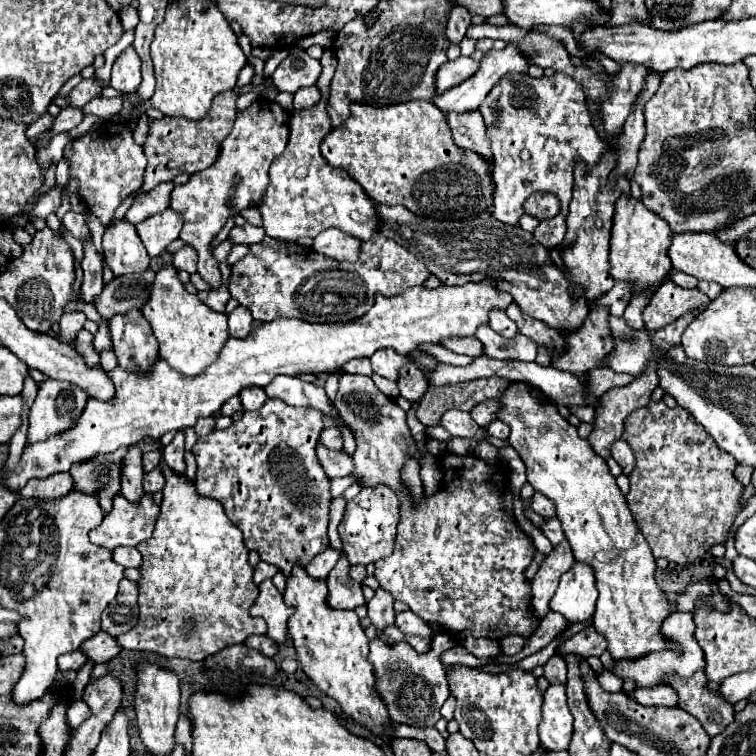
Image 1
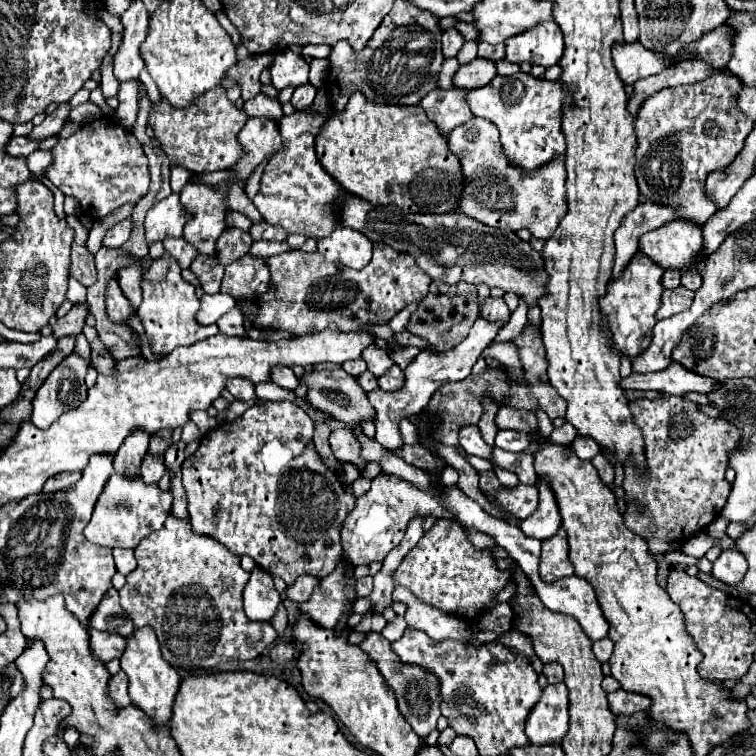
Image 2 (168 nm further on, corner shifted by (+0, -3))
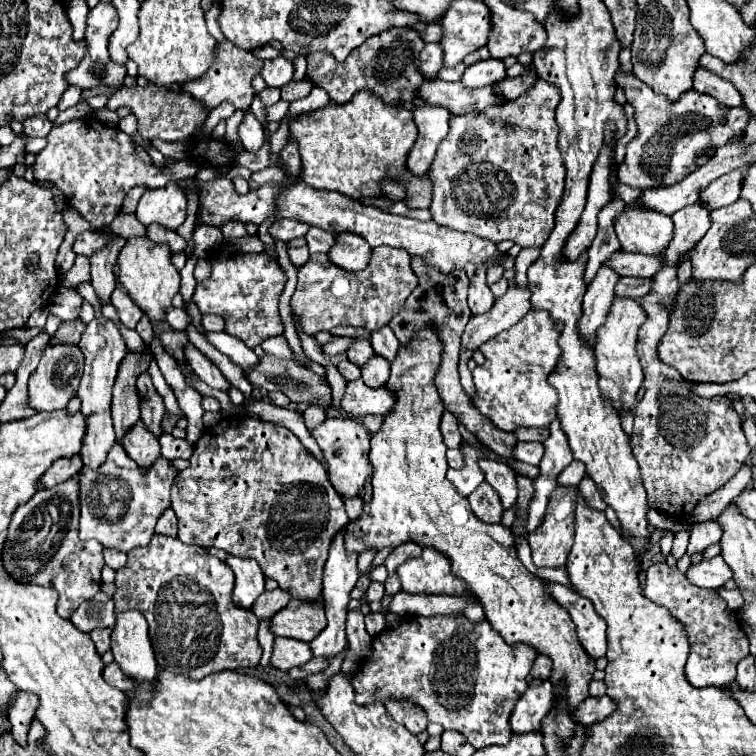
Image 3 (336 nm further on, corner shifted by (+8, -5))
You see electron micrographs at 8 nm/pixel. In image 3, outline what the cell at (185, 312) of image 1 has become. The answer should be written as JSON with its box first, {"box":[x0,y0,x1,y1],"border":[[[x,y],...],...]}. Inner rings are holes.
{"box":[118,237,180,323],"border":[[[130,237],[118,255],[118,283],[126,289],[132,301],[144,311],[150,323],[162,321],[166,309],[172,305],[172,297],[180,291],[180,273],[170,261],[168,247],[152,243],[148,237]]]}

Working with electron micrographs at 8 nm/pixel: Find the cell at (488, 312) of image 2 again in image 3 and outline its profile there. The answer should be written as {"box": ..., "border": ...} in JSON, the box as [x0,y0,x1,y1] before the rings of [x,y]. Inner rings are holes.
{"box":[468,267,494,315],"border":[[[478,267],[468,285],[468,307],[472,309],[472,315],[482,315],[492,309],[492,303],[494,295],[486,285],[486,267]]]}

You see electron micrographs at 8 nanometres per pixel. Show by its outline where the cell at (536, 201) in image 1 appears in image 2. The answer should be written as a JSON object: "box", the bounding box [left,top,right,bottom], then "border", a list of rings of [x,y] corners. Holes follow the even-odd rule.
{"box":[448,117,566,239],"border":[[[472,117],[464,125],[456,127],[448,135],[450,151],[460,157],[464,181],[464,193],[458,209],[482,221],[484,225],[496,229],[510,229],[518,231],[522,227],[530,229],[534,237],[548,239],[556,231],[558,223],[564,219],[566,213],[566,169],[564,157],[556,157],[544,169],[524,173],[520,169],[512,169],[502,153],[502,145],[498,143],[498,129],[496,125],[488,123],[486,119]]]}

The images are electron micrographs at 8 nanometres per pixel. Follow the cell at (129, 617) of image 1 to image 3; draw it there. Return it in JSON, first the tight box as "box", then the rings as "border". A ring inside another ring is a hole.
{"box":[70,591,116,633],"border":[[[102,591],[96,593],[92,599],[84,601],[70,617],[70,621],[74,623],[76,629],[80,629],[82,633],[90,633],[92,629],[98,627],[114,627],[116,621],[116,611],[114,611],[114,603],[108,595],[104,595]]]}

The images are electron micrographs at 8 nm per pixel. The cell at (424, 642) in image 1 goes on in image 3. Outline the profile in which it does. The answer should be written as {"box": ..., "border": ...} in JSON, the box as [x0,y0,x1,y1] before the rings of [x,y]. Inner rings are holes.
{"box":[352,615,536,749],"border":[[[432,615],[432,617],[402,617],[396,627],[386,627],[372,637],[372,655],[362,659],[356,669],[352,687],[358,705],[384,703],[386,699],[408,699],[426,711],[428,721],[440,723],[444,729],[462,733],[476,749],[508,743],[512,729],[508,717],[526,691],[526,677],[536,659],[536,651],[524,645],[508,645],[484,619],[472,623],[464,615]]]}

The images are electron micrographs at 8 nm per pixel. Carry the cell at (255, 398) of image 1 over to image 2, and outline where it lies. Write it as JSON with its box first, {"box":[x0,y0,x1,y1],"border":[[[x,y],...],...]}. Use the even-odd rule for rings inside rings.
{"box":[228,379,256,401],"border":[[[232,379],[232,381],[228,381],[228,391],[230,391],[236,399],[242,399],[242,401],[252,401],[252,399],[256,399],[252,381]]]}

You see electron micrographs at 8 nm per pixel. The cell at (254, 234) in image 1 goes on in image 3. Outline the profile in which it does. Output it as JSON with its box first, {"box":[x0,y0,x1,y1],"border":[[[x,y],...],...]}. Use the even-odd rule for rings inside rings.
{"box":[270,219,308,241],"border":[[[278,219],[272,227],[270,227],[270,235],[274,239],[282,239],[282,241],[290,241],[294,237],[304,237],[308,233],[308,223],[300,223],[296,219]]]}

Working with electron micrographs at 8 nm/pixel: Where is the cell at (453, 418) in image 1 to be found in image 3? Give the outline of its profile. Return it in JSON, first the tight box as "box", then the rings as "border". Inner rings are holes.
{"box":[480,461,516,509],"border":[[[480,461],[482,471],[486,473],[486,481],[496,487],[496,493],[500,495],[500,501],[504,503],[504,509],[510,509],[516,503],[516,475],[512,469],[508,469],[506,463],[498,461]]]}

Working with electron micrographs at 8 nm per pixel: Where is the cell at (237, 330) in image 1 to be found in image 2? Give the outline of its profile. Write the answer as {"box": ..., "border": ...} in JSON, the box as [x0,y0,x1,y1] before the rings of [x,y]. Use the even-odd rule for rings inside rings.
{"box":[218,307,246,335],"border":[[[234,307],[226,315],[222,315],[218,319],[218,327],[220,327],[220,333],[224,335],[244,335],[246,331],[244,331],[244,319],[242,319],[240,307]]]}

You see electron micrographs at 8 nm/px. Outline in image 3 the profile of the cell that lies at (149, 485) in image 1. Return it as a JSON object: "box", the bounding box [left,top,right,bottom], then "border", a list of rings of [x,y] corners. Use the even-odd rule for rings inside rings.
{"box":[120,421,160,467],"border":[[[142,421],[136,423],[136,427],[132,427],[132,431],[128,431],[120,443],[140,467],[150,467],[160,457],[158,437],[150,433]]]}

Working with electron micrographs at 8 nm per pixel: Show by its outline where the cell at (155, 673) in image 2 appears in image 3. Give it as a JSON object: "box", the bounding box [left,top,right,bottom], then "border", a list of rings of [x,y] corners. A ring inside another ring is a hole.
{"box":[110,611,158,683],"border":[[[140,611],[116,613],[110,645],[114,659],[128,677],[134,677],[136,683],[154,681],[158,665],[148,637],[148,623]]]}

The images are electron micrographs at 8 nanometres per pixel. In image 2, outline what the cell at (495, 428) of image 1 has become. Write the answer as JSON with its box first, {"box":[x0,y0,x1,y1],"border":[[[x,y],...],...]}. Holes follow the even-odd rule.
{"box":[496,429,530,451],"border":[[[502,429],[498,431],[496,435],[496,447],[500,449],[506,449],[506,451],[524,451],[528,447],[530,439],[526,433],[520,433],[520,431],[510,431],[510,429]]]}

